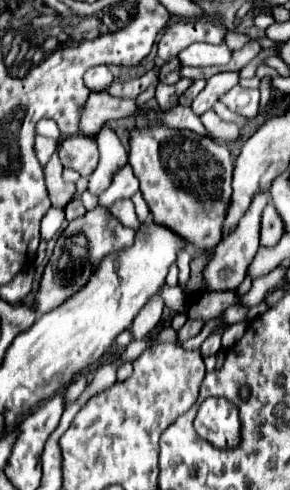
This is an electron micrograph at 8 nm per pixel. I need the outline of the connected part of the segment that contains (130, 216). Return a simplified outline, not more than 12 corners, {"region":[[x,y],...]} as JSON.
{"region":[[116,200],[108,210],[122,224],[138,230],[132,200]]}

